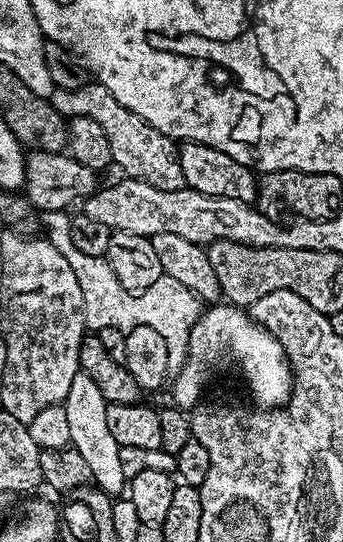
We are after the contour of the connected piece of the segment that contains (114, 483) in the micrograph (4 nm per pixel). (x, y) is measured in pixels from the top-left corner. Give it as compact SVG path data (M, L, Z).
M80 371L76 379L72 379L72 388L68 390L64 404L72 435L70 445L80 451L80 455L88 463L94 476L93 484L111 495L118 495L121 489L123 492L128 479L120 468L120 447L116 439L112 439L112 431L108 431L108 403L104 395L100 395L100 387L96 387L90 376Z

